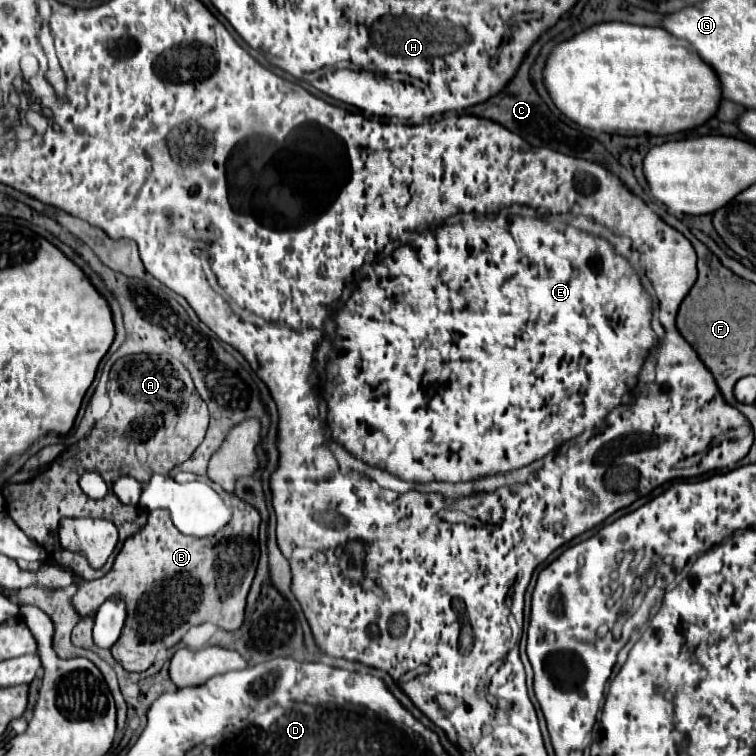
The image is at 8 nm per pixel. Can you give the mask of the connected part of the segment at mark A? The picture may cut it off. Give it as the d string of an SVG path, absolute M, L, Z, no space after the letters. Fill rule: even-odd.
M132 355L122 365L112 369L110 385L112 385L112 389L110 389L112 407L110 407L110 411L106 413L104 419L96 421L90 437L78 441L72 447L72 453L62 453L58 459L54 459L50 469L46 469L42 475L36 475L30 483L28 481L26 483L10 483L2 489L8 515L14 519L14 523L18 523L18 527L32 541L38 541L38 545L46 551L48 559L52 559L60 565L72 567L74 573L78 573L82 579L88 579L88 581L104 577L112 569L114 557L102 569L92 569L82 555L72 555L72 553L68 553L60 547L60 541L58 541L58 535L56 535L58 521L62 517L98 517L98 519L112 521L120 531L120 543L114 551L114 555L118 555L122 543L146 525L146 515L142 515L140 509L122 509L124 505L116 499L116 495L112 491L108 491L108 495L100 501L90 499L78 485L82 471L98 471L108 487L112 487L112 483L122 475L130 475L130 477L138 479L140 483L148 483L154 473L168 473L172 467L184 463L194 453L194 449L202 443L206 429L208 429L206 403L198 397L188 369L178 359L174 359L170 355Z

